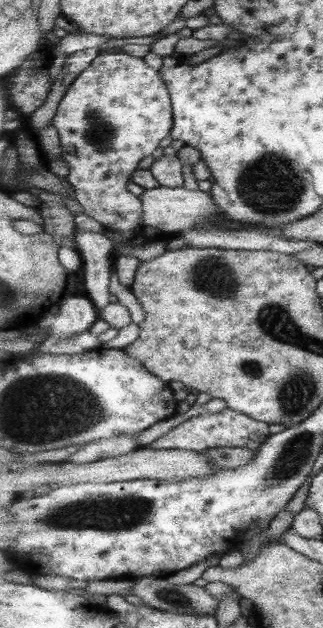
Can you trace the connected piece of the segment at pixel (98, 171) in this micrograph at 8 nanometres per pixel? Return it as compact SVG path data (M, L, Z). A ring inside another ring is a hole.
M122 50L102 51L94 64L67 91L54 118L64 159L70 167L66 179L73 185L76 199L90 218L102 222L108 230L119 231L125 238L136 239L144 234L146 227L143 222L144 200L132 193L127 188L128 184L140 169L140 161L154 155L164 139L173 138L176 126L171 89L160 71L152 69L146 59L128 55Z

